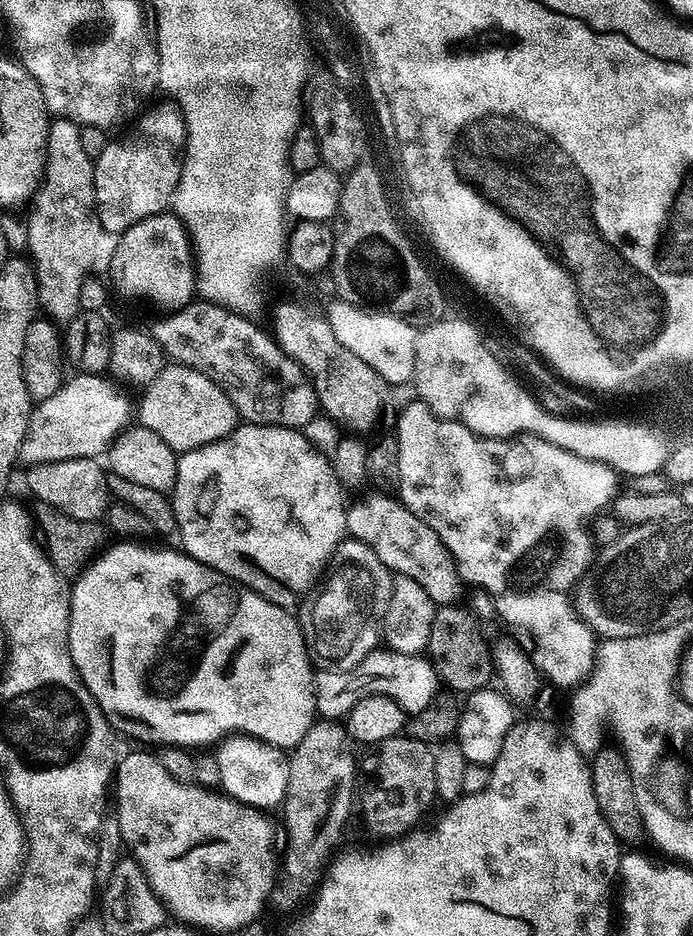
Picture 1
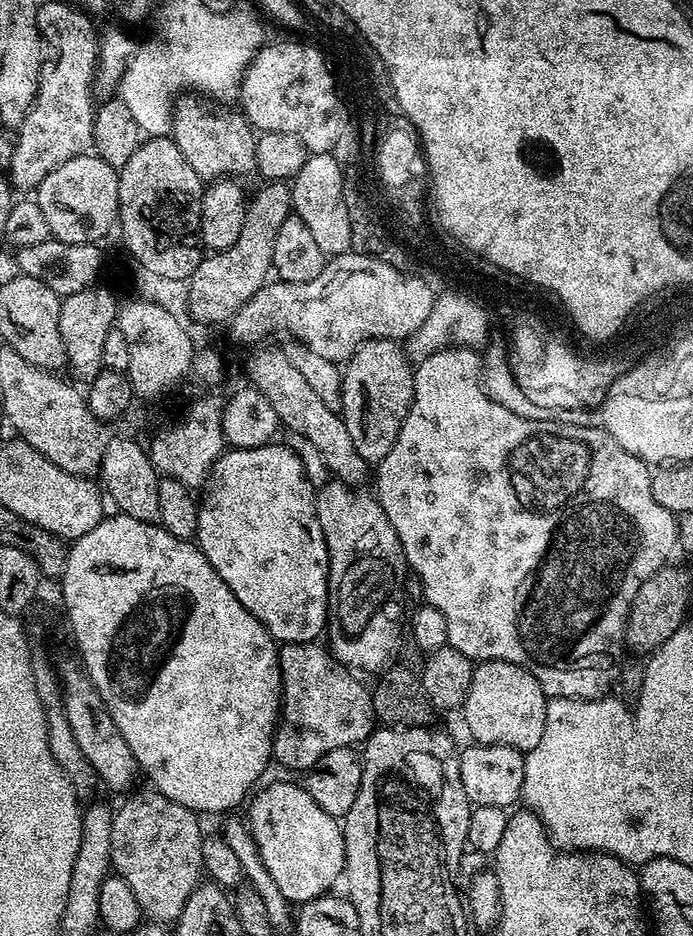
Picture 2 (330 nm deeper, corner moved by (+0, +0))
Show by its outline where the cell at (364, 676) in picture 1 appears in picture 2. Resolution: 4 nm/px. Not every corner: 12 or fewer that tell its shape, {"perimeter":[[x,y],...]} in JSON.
{"perimeter":[[323,643],[280,644],[272,760],[300,774],[375,731]]}

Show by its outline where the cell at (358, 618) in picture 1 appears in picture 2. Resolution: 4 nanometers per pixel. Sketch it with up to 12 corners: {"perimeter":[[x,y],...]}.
{"perimeter":[[315,493],[328,547],[326,647],[393,659],[404,551],[375,495]]}

